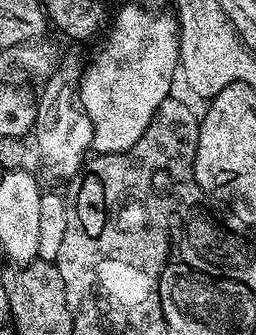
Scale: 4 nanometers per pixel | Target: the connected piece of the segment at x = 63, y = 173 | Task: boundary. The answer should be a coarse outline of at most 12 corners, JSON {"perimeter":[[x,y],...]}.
{"perimeter":[[64,61],[37,98],[33,139],[55,178],[84,169],[93,128],[63,86],[81,66]]}

